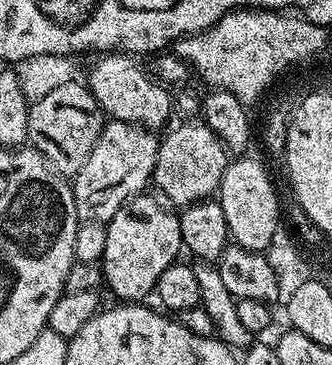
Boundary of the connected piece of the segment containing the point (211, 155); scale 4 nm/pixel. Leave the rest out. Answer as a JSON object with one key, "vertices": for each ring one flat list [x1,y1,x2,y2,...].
{"vertices":[[182,121,176,126,179,127,171,126,165,132,167,135,161,136,152,183,153,186,159,187,157,190,167,204,181,209,189,207,191,203,209,200,217,192,224,177,228,152,216,137,216,133,212,133,212,129,206,127,205,122]]}

